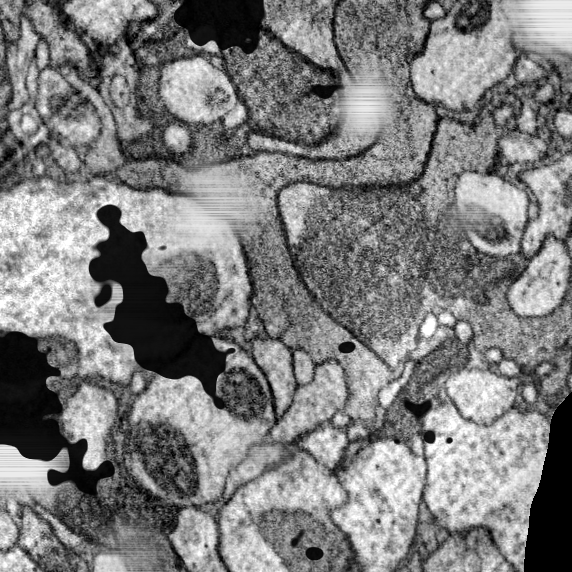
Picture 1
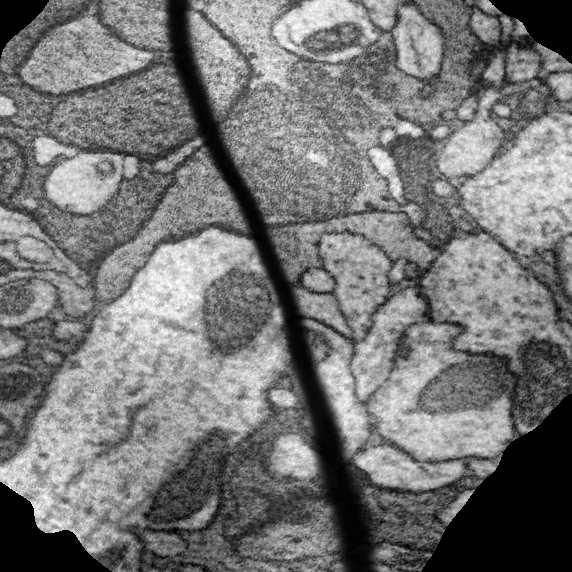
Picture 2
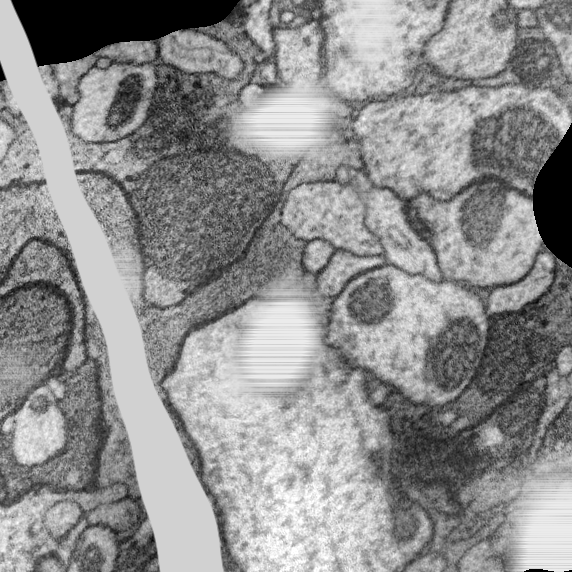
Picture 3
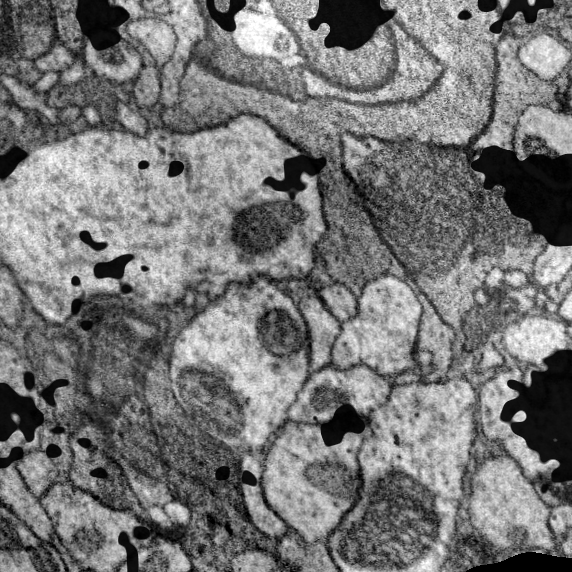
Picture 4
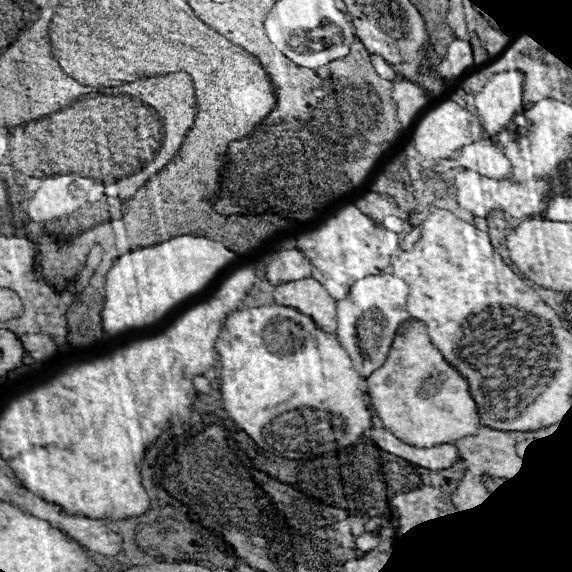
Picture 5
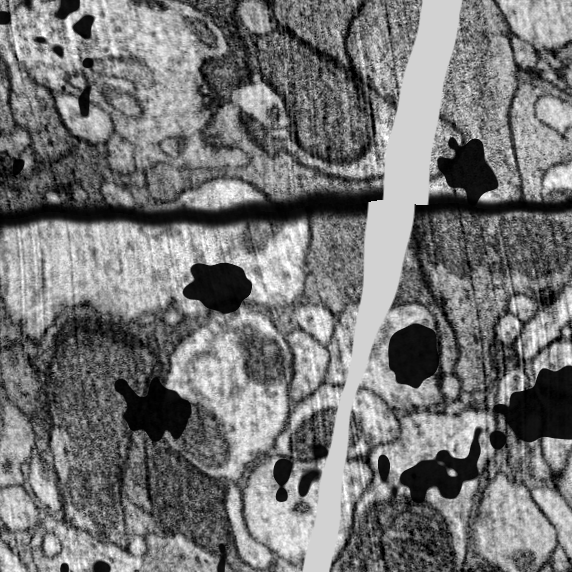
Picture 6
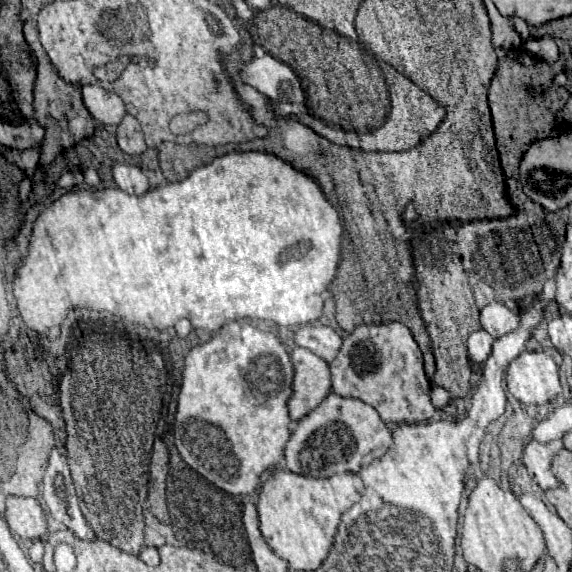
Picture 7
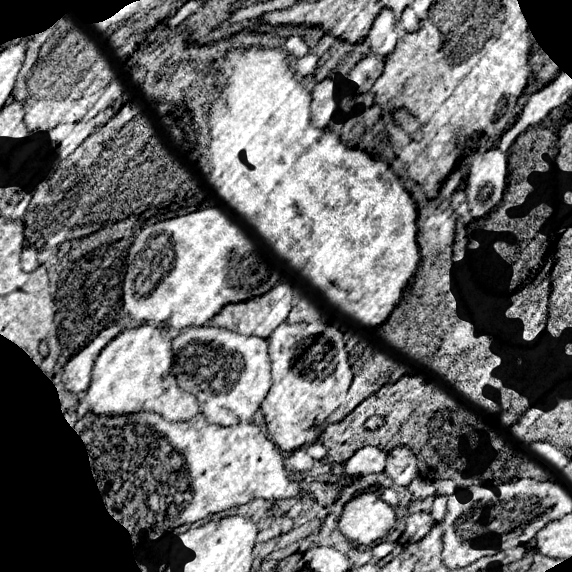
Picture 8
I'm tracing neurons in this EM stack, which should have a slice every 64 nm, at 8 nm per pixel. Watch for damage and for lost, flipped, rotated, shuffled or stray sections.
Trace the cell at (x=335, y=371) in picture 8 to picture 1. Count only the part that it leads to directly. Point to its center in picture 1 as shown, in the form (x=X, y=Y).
(x=314, y=405)

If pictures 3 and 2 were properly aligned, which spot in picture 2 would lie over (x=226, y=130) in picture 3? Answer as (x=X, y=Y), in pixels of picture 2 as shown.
(x=363, y=129)

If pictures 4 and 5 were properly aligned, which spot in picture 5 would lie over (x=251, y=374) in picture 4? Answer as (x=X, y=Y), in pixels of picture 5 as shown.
(x=307, y=381)

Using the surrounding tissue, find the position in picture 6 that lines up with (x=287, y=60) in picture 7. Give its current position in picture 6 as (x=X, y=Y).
(x=282, y=83)

